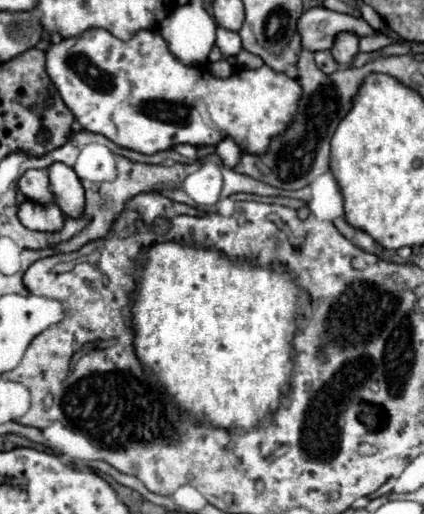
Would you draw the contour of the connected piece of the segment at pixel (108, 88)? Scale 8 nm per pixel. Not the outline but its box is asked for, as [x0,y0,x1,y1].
[46,29,302,155]

